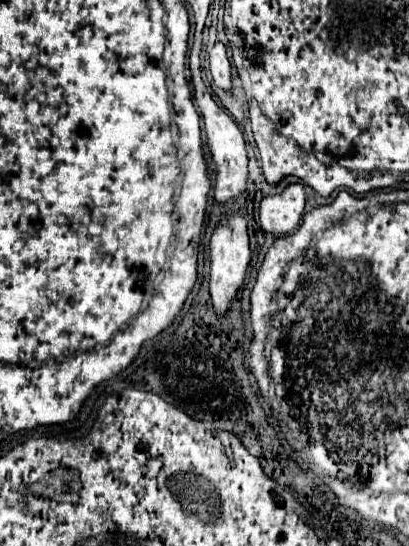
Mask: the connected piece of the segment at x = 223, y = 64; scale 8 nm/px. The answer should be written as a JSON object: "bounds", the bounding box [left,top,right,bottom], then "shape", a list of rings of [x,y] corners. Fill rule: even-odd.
{"bounds":[210,42,232,92],"shape":[[[216,42],[216,46],[210,52],[210,72],[214,78],[214,84],[226,92],[232,92],[232,76],[230,76],[230,60],[226,56],[224,44]]]}

